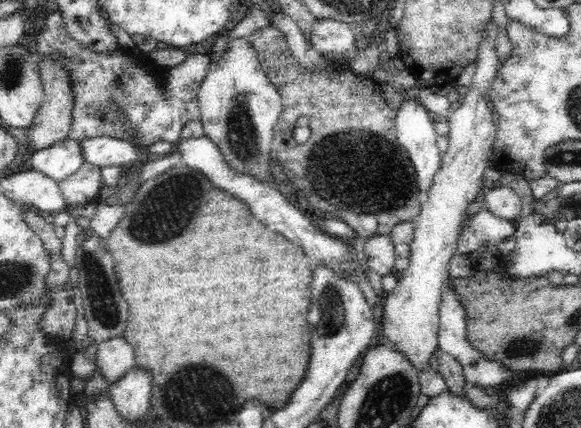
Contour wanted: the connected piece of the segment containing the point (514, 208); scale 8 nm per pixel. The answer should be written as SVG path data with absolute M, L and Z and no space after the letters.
M500 185L489 189L484 194L485 210L492 212L500 219L512 222L520 217L522 208L522 198L510 188L510 186Z

